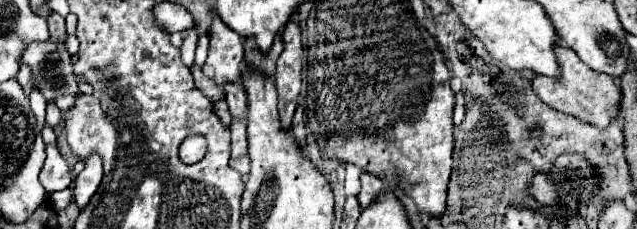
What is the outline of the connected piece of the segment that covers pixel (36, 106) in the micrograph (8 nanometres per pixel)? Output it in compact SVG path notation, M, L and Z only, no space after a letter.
M33 87L31 89L31 111L35 113L35 117L37 117L37 129L41 131L43 129L43 125L45 125L45 97Z

